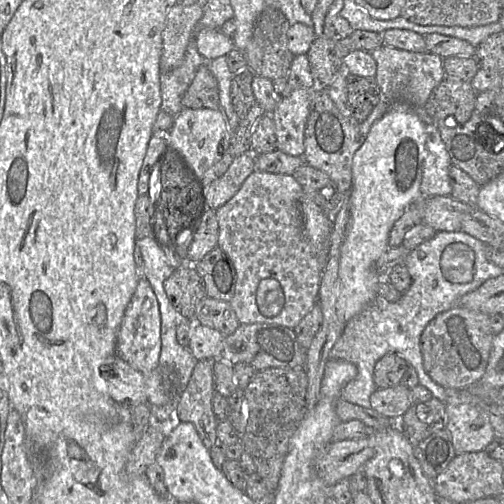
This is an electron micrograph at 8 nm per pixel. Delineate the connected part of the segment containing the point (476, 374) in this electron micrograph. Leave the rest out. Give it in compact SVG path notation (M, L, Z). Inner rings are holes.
M463 307L441 312L428 323L420 338L424 369L445 389L474 386L485 374L494 337L488 314Z

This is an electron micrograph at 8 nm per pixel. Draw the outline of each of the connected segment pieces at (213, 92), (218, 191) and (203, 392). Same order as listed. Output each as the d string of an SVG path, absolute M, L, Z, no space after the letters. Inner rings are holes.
M208 62L200 65L181 99L183 108L219 109L218 82L209 69Z
M244 153L233 159L227 171L208 187L203 187L208 209L218 209L229 201L254 171L254 154Z
M199 360L190 376L189 382L179 396L176 417L180 422L190 422L209 450L217 444L217 418L212 409L215 393L214 360Z

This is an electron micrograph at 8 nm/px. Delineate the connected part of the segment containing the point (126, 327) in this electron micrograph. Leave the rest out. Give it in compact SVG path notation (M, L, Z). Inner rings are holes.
M140 276L137 288L129 302L118 334L116 356L132 368L147 374L159 365L161 352L161 316L159 303L149 281Z

